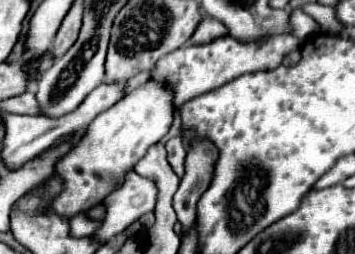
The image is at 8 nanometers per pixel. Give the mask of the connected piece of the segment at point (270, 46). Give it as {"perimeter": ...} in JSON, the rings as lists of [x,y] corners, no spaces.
{"perimeter":[[[219,37],[209,45],[183,45],[175,53],[169,53],[167,57],[159,59],[155,69],[151,71],[151,81],[161,81],[171,85],[173,105],[175,109],[179,109],[187,101],[203,93],[209,93],[225,85],[227,81],[241,77],[243,73],[277,69],[283,57],[299,47],[301,47],[301,39],[289,39],[289,37],[269,37],[261,43],[249,43],[249,45],[233,41],[233,37]]]}

